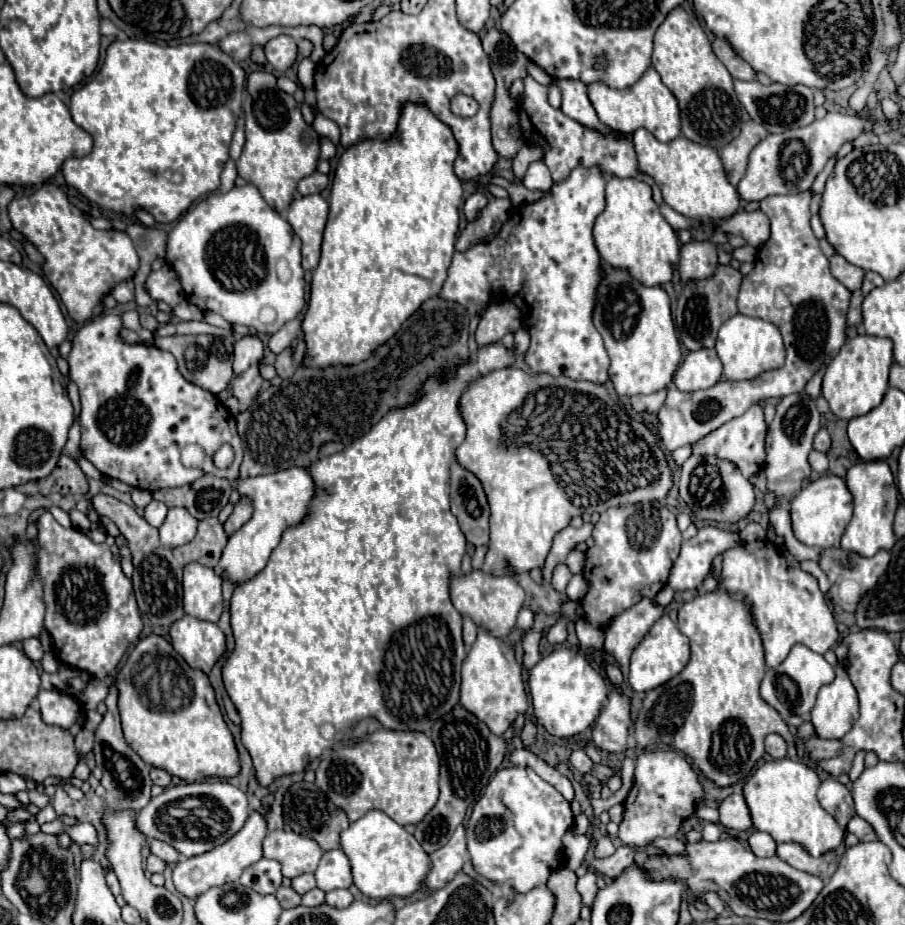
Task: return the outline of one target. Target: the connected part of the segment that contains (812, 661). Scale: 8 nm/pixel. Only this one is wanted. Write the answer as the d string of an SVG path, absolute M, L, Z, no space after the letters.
M795 644L789 652L789 656L777 666L767 668L765 678L761 682L761 698L773 706L783 720L789 720L789 716L807 716L815 704L817 692L821 686L831 684L835 680L835 668L817 652L805 648L803 644Z

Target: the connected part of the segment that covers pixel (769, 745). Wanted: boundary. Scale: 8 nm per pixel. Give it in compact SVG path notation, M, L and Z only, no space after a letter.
M769 734L765 738L765 750L771 758L785 758L787 756L787 744L779 734Z

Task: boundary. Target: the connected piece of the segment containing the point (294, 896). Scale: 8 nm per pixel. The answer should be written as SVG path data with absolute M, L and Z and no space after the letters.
M279 886L275 896L277 896L277 900L281 902L283 908L295 908L295 906L301 904L301 896L293 888L287 888L287 886Z

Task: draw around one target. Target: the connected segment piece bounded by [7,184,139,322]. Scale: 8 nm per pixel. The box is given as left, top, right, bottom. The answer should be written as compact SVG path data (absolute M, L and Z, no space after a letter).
M43 184L41 188L37 188L33 194L29 196L21 196L21 198L13 198L7 206L11 224L15 230L19 230L43 256L45 256L45 276L51 282L51 286L59 292L61 302L65 304L69 316L75 322L87 322L93 316L93 308L103 300L105 294L109 294L109 290L135 276L137 268L139 268L139 258L137 252L133 248L133 242L129 240L129 236L125 232L119 230L95 230L91 226L91 222L85 218L85 214L69 202L69 196L53 186L53 184Z

